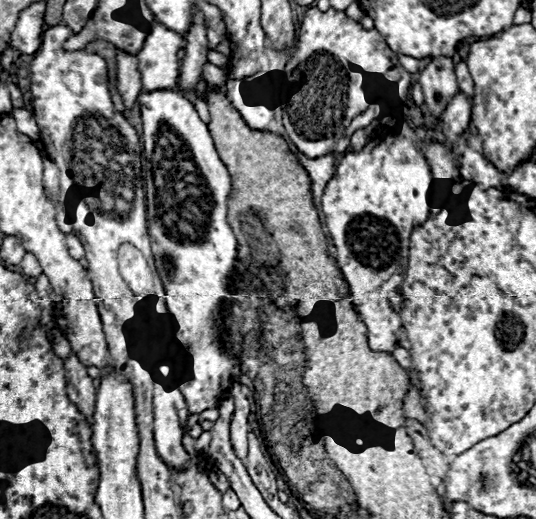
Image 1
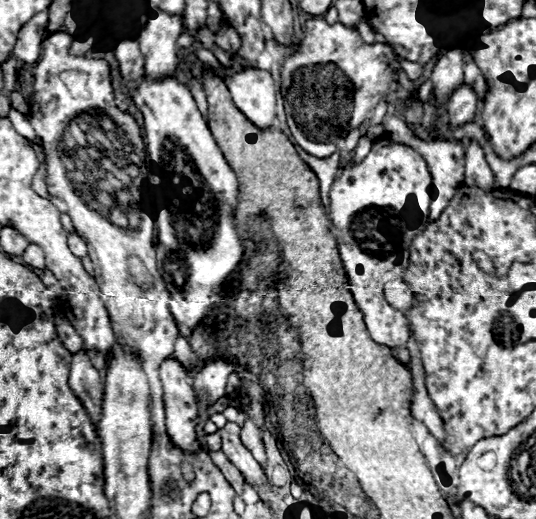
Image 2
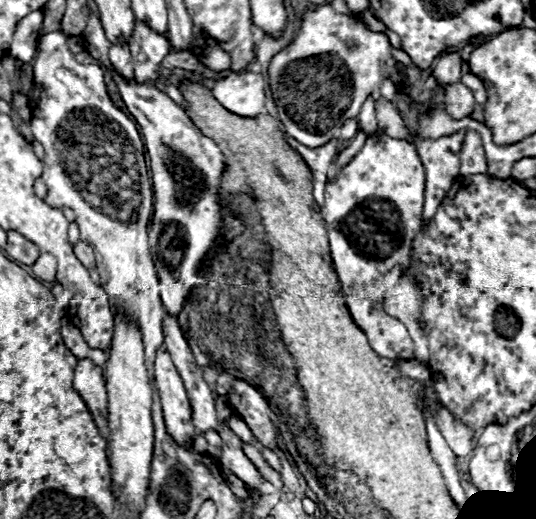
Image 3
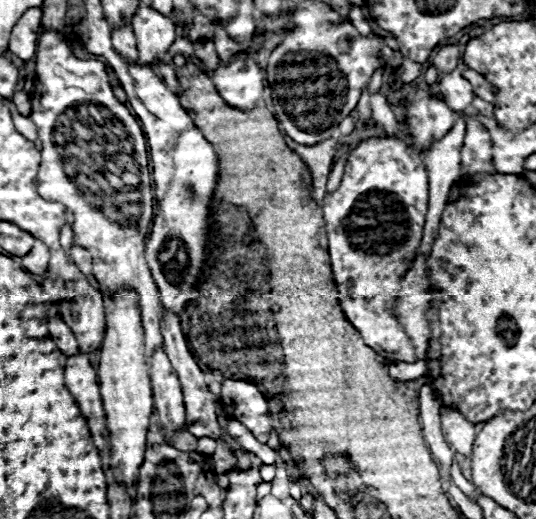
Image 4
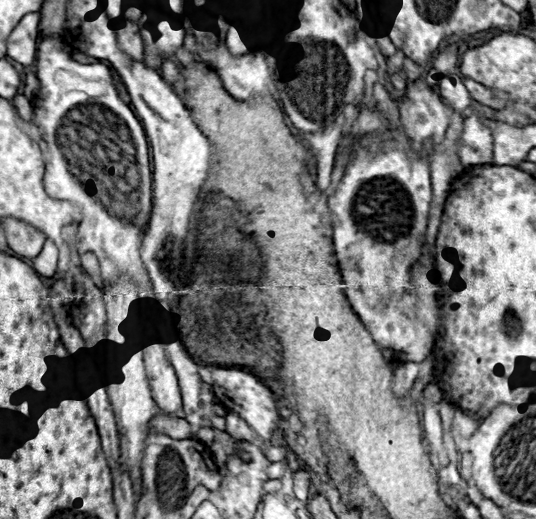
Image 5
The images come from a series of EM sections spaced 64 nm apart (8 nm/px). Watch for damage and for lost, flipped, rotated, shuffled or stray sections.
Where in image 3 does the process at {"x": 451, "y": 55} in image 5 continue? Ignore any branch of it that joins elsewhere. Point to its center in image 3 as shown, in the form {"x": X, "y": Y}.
{"x": 448, "y": 71}

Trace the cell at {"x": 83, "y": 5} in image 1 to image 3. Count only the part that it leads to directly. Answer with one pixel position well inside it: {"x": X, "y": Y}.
{"x": 78, "y": 16}

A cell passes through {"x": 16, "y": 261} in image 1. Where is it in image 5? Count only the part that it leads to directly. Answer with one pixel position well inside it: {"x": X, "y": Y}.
{"x": 27, "y": 241}

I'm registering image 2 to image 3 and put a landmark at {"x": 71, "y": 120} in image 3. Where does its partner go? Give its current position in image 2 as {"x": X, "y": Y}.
{"x": 71, "y": 119}

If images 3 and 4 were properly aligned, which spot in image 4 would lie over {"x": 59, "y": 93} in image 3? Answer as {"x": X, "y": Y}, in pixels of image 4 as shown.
{"x": 60, "y": 89}

